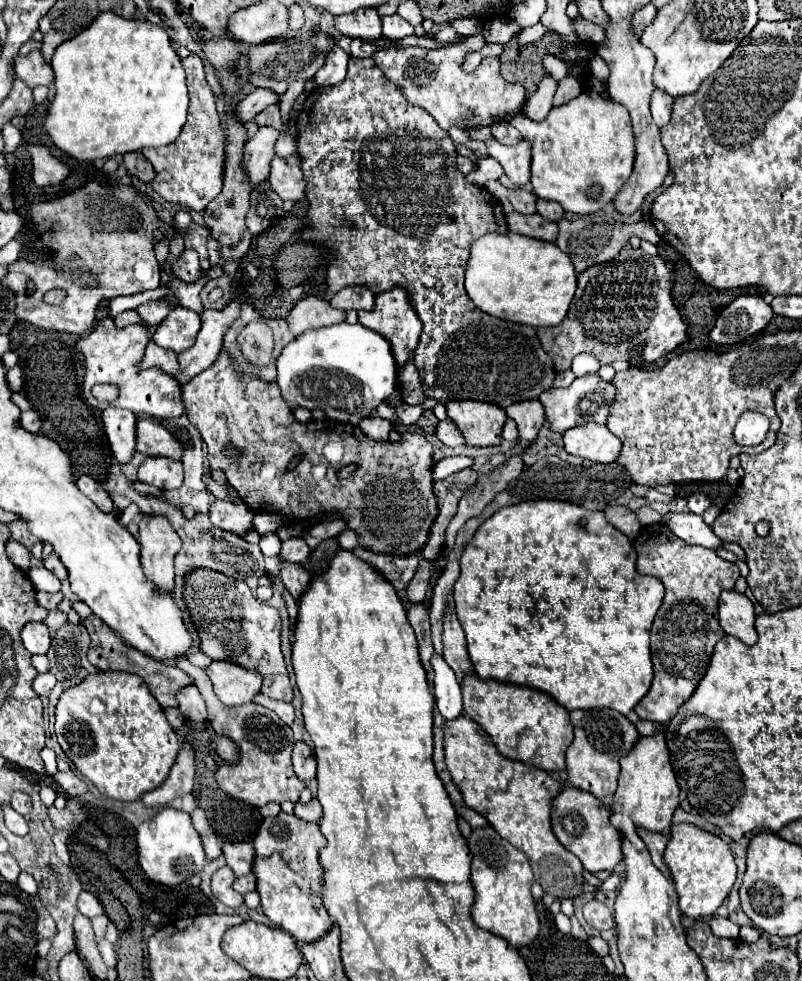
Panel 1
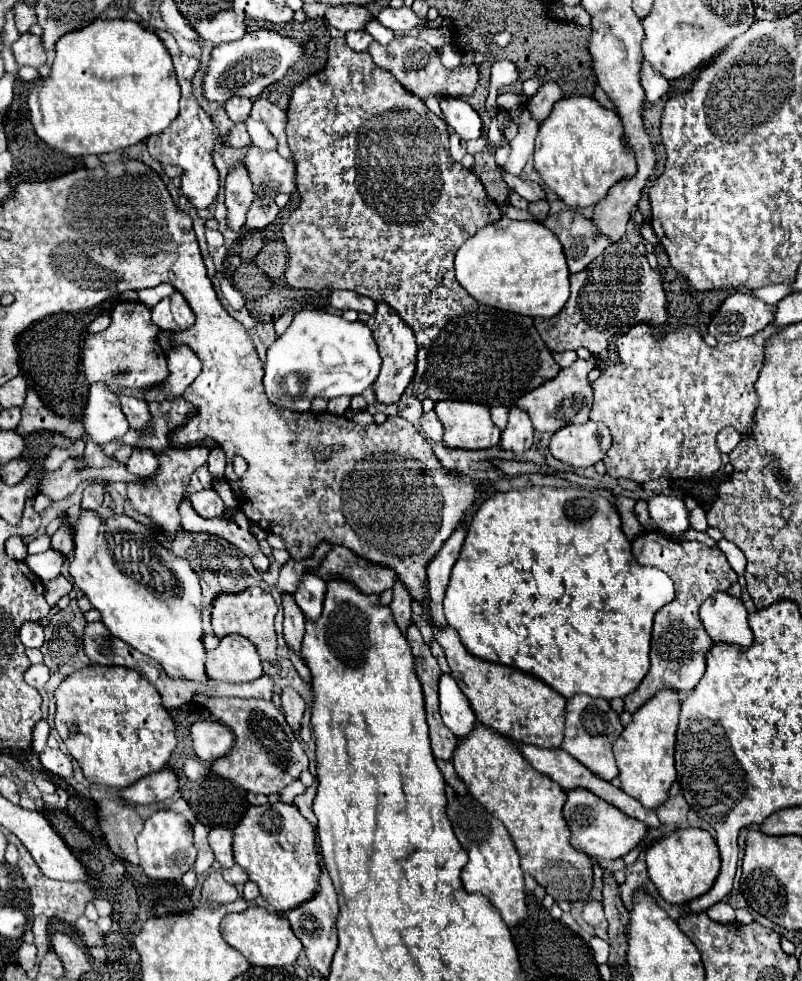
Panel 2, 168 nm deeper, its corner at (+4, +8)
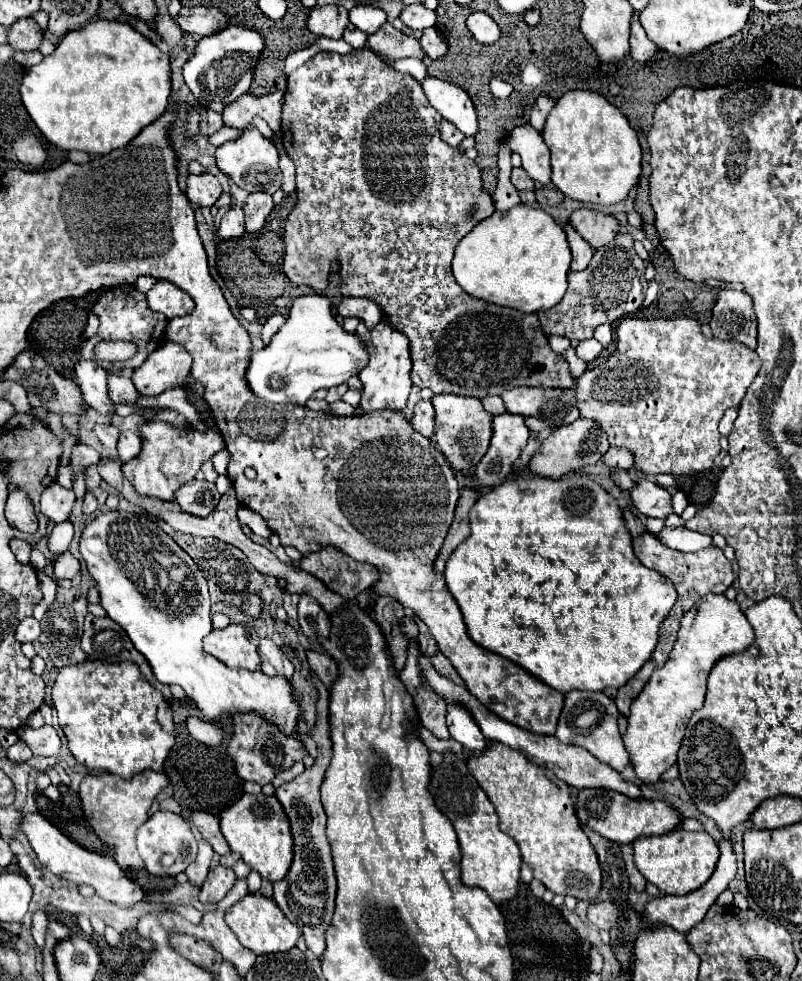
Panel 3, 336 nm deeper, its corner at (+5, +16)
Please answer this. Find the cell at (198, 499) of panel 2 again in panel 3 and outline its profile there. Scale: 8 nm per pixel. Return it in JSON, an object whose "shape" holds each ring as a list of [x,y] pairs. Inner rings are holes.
{"shape":[[[191,480],[177,492],[177,502],[183,512],[193,516],[207,516],[215,504],[219,502],[221,494],[217,492],[213,482],[207,480]]]}

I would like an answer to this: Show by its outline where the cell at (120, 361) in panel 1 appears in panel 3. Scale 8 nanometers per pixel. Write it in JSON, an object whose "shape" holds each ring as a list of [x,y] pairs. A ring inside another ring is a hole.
{"shape":[[[117,286],[117,288],[111,288],[107,290],[99,300],[97,304],[93,306],[93,312],[99,316],[101,320],[101,326],[99,326],[99,332],[83,342],[81,346],[81,354],[85,360],[91,360],[93,358],[93,348],[99,340],[129,340],[129,342],[135,342],[139,346],[139,352],[135,358],[127,360],[125,362],[125,368],[129,370],[135,370],[143,364],[143,360],[155,352],[163,342],[165,342],[165,328],[167,328],[167,318],[163,314],[157,314],[157,312],[151,312],[149,306],[147,306],[147,300],[145,300],[145,294],[137,292],[135,286]]]}

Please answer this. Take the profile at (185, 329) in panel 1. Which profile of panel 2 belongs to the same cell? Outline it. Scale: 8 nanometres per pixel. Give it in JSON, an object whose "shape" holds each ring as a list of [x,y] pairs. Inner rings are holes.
{"shape":[[[174,292],[152,308],[152,322],[156,322],[156,326],[160,326],[162,330],[180,332],[194,324],[194,312],[184,296]]]}

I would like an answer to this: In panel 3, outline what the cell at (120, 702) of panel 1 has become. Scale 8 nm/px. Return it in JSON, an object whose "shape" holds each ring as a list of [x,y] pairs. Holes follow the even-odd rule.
{"shape":[[[85,660],[61,668],[53,684],[53,706],[57,710],[59,726],[67,736],[67,748],[87,770],[105,770],[121,778],[131,778],[143,770],[161,770],[175,744],[175,724],[167,700],[157,688],[143,680],[139,666],[131,662]]]}

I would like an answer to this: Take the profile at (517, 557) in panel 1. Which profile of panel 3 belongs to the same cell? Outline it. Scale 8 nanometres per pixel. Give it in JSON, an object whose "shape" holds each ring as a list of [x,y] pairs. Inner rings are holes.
{"shape":[[[551,478],[507,480],[507,482],[491,488],[487,494],[483,494],[473,504],[473,508],[469,512],[469,520],[471,520],[471,534],[463,544],[459,544],[455,548],[453,556],[447,560],[445,582],[447,582],[451,596],[459,604],[459,610],[465,618],[467,634],[475,644],[479,644],[485,650],[495,652],[503,658],[509,658],[511,662],[519,664],[521,668],[525,668],[527,672],[531,672],[533,676],[537,676],[539,680],[543,680],[545,684],[549,684],[551,688],[555,688],[563,694],[569,690],[605,690],[607,686],[621,688],[651,658],[655,644],[657,644],[659,624],[669,614],[671,606],[675,604],[677,592],[675,592],[675,586],[671,584],[671,580],[667,580],[667,576],[663,576],[651,568],[645,568],[639,562],[639,558],[633,554],[631,536],[623,524],[621,508],[617,506],[615,498],[611,494],[607,494],[597,482],[587,480],[585,484],[575,486],[571,480],[565,480],[565,478],[561,478],[561,480],[551,480]]]}

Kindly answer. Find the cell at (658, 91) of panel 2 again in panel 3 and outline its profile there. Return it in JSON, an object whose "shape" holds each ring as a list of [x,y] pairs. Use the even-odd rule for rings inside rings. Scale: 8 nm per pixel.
{"shape":[[[635,14],[631,20],[631,58],[643,66],[651,66],[655,52],[657,52],[655,44],[651,44],[651,40],[647,40],[647,36],[639,24],[639,16]]]}

